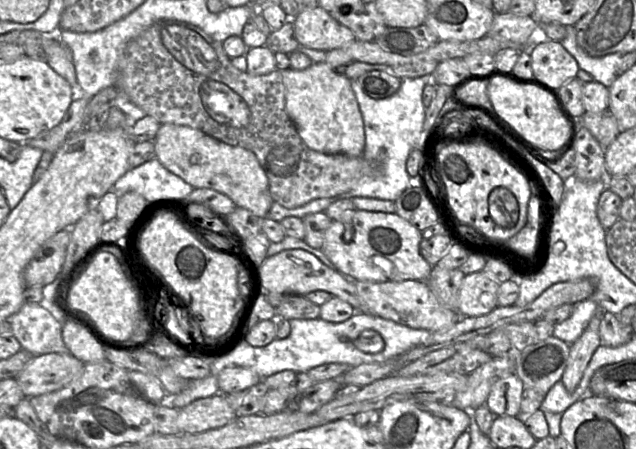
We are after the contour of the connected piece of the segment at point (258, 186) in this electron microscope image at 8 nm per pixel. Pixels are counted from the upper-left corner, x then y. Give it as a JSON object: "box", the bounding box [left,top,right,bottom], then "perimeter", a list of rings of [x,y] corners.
{"box":[153,123,274,218],"perimeter":[[[173,123],[161,124],[153,142],[155,158],[167,170],[182,178],[192,187],[216,190],[227,195],[237,207],[246,208],[261,218],[267,217],[274,200],[269,191],[268,177],[252,151],[224,143],[190,126]]]}

